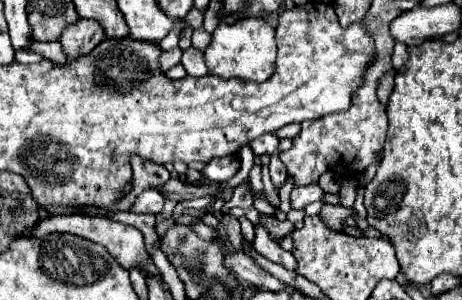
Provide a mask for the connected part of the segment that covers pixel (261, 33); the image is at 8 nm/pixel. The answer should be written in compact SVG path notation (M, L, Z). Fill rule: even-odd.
M242 19L234 25L220 23L212 33L212 43L204 51L206 67L212 75L222 79L242 79L242 81L266 81L276 67L276 41L274 27L264 19Z

